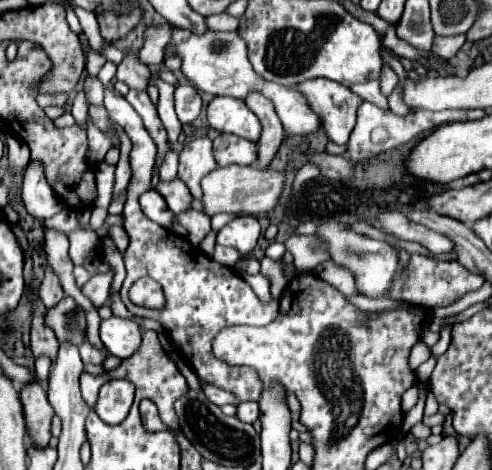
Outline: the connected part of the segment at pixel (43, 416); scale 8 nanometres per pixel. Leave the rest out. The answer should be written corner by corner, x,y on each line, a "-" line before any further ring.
24,384
20,390
20,402
24,410
28,440
36,448
46,448
50,440
50,420
54,416
54,410
50,408
40,384

